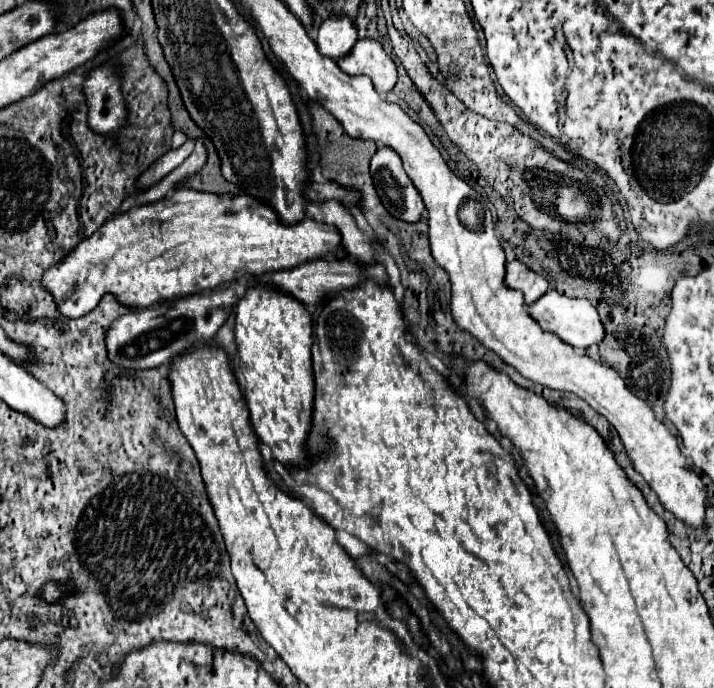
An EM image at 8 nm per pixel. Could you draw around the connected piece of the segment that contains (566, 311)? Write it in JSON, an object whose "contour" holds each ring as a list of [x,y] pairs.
{"contour":[[[549,289],[543,297],[539,297],[535,303],[529,305],[529,315],[545,329],[555,333],[561,341],[565,341],[571,347],[577,349],[589,349],[591,345],[597,345],[603,341],[603,323],[599,319],[599,313],[587,299],[571,299],[561,295],[555,289]]]}

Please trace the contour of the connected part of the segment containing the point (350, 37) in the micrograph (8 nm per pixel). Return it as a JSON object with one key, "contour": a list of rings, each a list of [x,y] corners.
{"contour":[[[347,15],[329,17],[321,23],[315,43],[321,55],[339,59],[347,55],[357,43],[357,29],[353,27],[353,21]]]}

